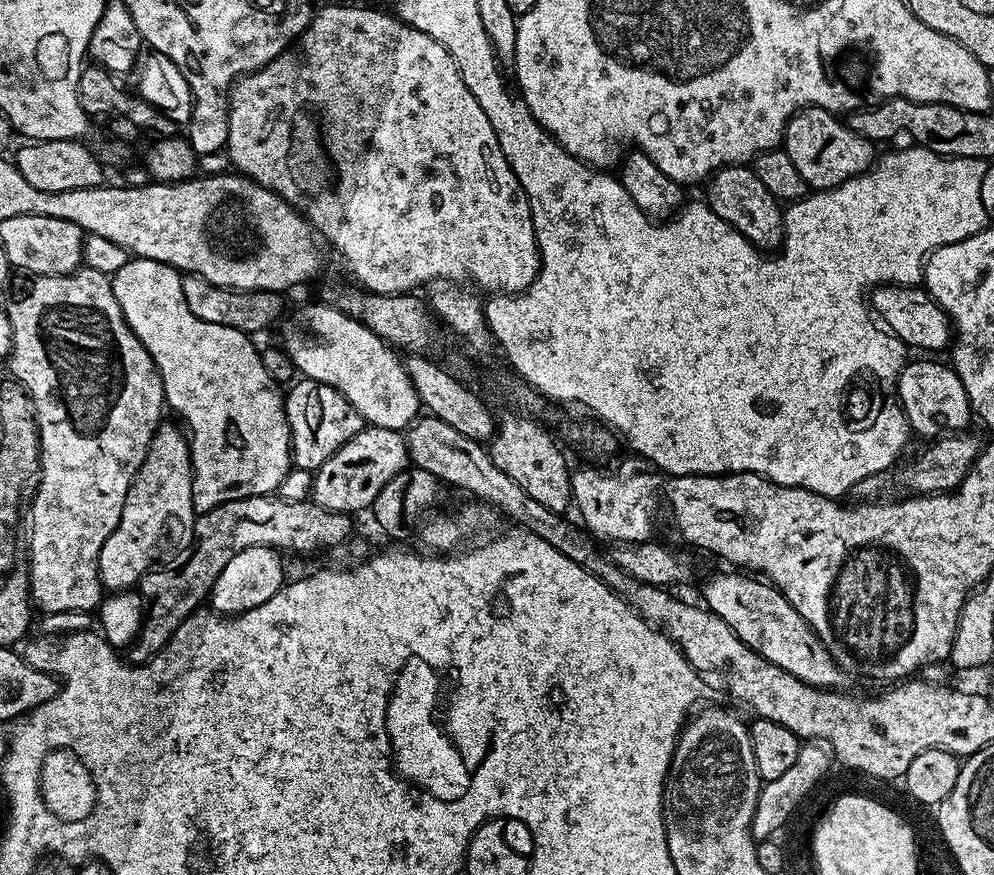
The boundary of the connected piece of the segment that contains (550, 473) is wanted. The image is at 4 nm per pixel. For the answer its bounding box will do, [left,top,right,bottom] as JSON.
[490,414,572,513]

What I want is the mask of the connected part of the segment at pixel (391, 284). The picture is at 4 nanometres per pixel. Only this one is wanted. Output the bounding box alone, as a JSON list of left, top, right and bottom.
[226,4,540,296]

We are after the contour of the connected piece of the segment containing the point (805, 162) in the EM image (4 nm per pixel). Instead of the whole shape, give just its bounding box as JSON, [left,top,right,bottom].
[782,107,874,190]

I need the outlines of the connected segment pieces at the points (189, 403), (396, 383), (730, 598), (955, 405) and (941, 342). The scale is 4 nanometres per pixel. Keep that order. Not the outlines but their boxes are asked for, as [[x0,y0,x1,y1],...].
[[110,256,294,513],[280,302,421,432],[703,570,842,689],[894,358,973,438],[870,284,954,354]]

